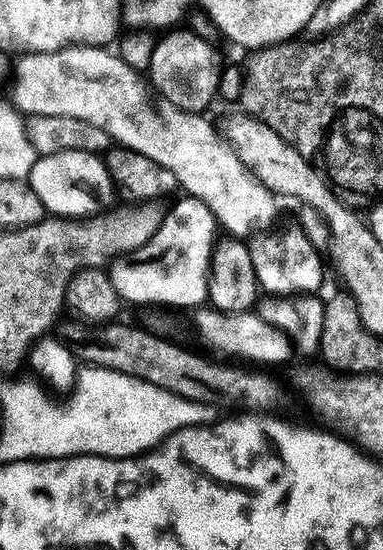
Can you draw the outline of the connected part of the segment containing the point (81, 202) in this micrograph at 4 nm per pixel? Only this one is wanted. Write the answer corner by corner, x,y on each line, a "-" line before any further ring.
63,150
59,154
38,156
27,183
39,194
39,202
43,202
46,213
54,216
95,216
114,203
113,180
105,169
104,159
96,152

